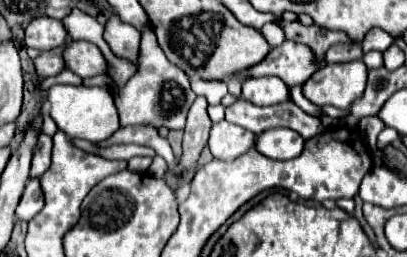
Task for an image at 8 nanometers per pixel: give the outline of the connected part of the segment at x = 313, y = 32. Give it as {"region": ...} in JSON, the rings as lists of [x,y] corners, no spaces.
{"region":[[[299,21],[295,23],[283,23],[283,31],[285,31],[285,39],[289,41],[297,41],[297,43],[303,43],[307,47],[311,47],[313,55],[315,55],[315,63],[321,63],[325,59],[325,53],[327,49],[335,43],[353,43],[349,39],[347,33],[341,33],[341,31],[325,31],[317,25],[311,25],[311,27],[305,27],[301,25]]]}

